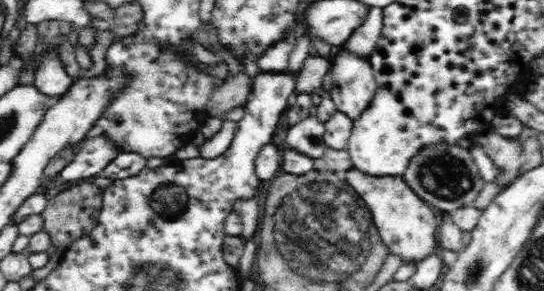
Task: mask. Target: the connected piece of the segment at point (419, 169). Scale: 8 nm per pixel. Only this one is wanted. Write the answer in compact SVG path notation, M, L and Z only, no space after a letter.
M458 144L426 146L412 158L402 177L436 211L449 215L464 206L471 206L485 184L470 149L462 148Z

